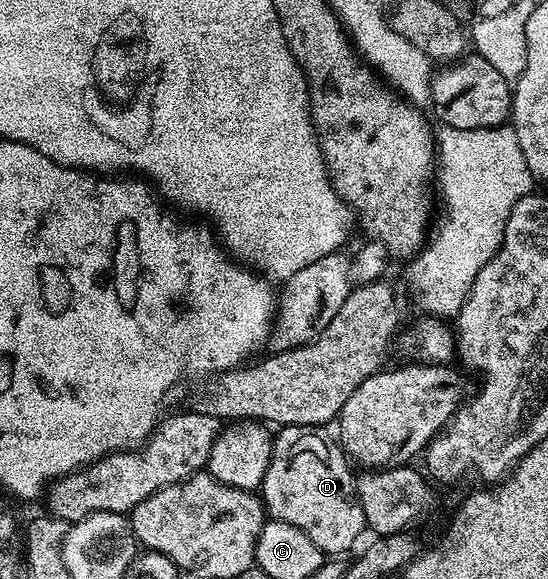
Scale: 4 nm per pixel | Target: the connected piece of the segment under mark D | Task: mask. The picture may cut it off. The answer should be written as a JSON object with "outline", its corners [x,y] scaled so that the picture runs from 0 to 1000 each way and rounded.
{"outline":[[[566,734],[516,736],[502,750],[496,763],[496,791],[485,807],[478,832],[478,864],[495,898],[529,903],[558,917],[558,924],[573,931],[573,938],[593,959],[628,959],[620,955],[631,953],[662,921],[668,921],[668,905],[650,848],[644,805],[626,774],[608,756],[606,762],[591,744]]]}

